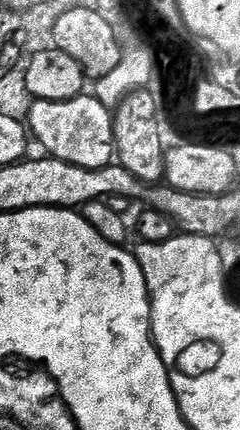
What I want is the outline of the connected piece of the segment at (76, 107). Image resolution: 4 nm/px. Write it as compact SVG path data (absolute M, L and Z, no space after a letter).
M84 92L73 100L35 100L25 119L30 133L57 160L77 164L81 168L105 168L116 161L115 119L110 105Z

